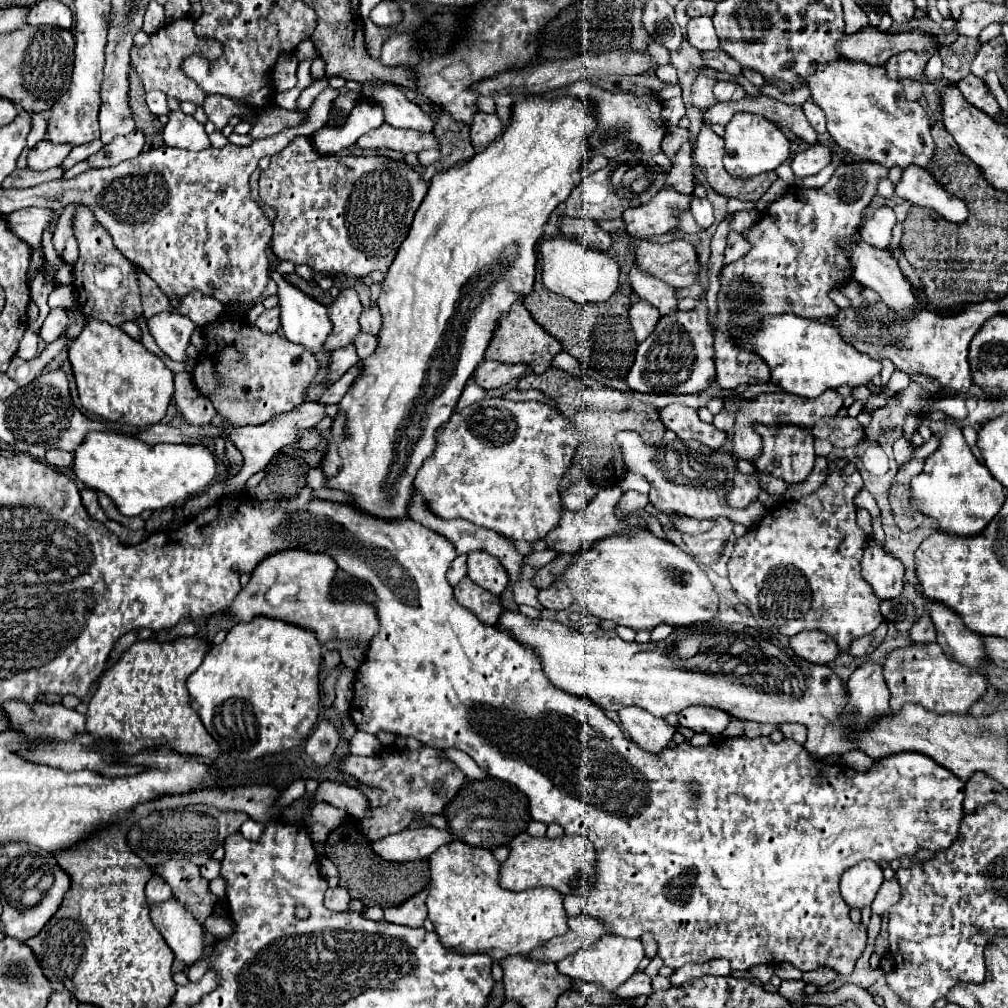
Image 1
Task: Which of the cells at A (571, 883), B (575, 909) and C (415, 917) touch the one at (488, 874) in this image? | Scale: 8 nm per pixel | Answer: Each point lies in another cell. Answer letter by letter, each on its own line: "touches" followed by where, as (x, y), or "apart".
A: touches (526, 889)
B: touches (564, 907)
C: touches (425, 902)

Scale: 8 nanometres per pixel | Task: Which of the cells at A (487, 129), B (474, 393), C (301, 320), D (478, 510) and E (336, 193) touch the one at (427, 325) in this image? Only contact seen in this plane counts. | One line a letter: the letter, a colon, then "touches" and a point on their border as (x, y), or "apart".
A: touches (493, 140)
B: touches (461, 394)
C: apart
D: touches (433, 452)
E: touches (408, 229)

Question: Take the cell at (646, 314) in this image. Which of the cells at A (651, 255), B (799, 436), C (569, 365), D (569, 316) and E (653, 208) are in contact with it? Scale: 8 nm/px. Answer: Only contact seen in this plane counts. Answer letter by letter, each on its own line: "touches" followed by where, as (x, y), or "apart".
A: apart
B: apart
C: apart
D: touches (630, 322)
E: apart

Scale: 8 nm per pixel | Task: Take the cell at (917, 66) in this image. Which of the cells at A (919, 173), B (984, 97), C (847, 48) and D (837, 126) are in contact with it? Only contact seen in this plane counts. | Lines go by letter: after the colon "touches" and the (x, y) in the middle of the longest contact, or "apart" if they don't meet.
A: apart
B: apart
C: touches (909, 51)
D: touches (890, 77)

